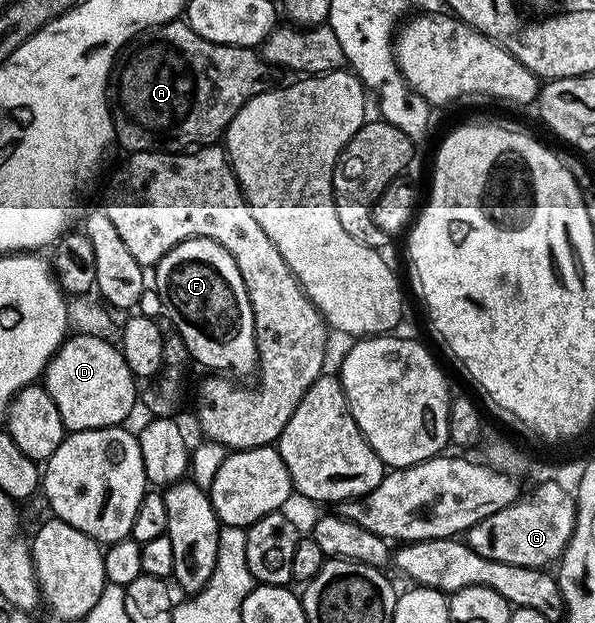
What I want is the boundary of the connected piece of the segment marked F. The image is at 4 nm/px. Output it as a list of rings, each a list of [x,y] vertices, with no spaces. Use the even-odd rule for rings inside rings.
[[[193,237],[181,241],[168,251],[153,266],[153,288],[157,289],[165,316],[170,316],[173,332],[178,333],[187,345],[189,356],[198,360],[204,368],[210,369],[214,375],[229,375],[234,379],[246,379],[258,368],[258,348],[254,338],[254,308],[248,299],[248,291],[244,287],[244,279],[240,275],[240,267],[236,267],[236,259],[220,243],[203,237]]]

